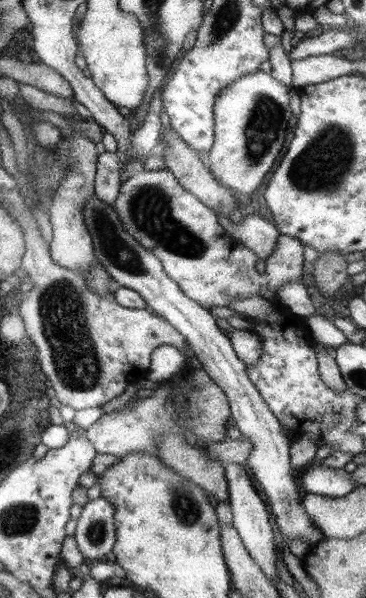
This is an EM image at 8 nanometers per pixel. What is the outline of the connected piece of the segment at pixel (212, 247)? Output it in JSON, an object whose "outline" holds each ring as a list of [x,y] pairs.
{"outline":[[[165,168],[143,170],[126,177],[111,205],[125,232],[160,260],[165,274],[177,284],[185,297],[199,303],[199,306],[205,307],[207,311],[210,311],[212,306],[227,306],[231,301],[253,295],[277,299],[277,289],[281,285],[301,278],[303,246],[297,239],[280,234],[273,244],[273,252],[262,260],[253,252],[240,252],[240,245],[235,240],[230,240],[223,227],[217,224],[217,215],[197,200],[193,193],[187,192]]]}

